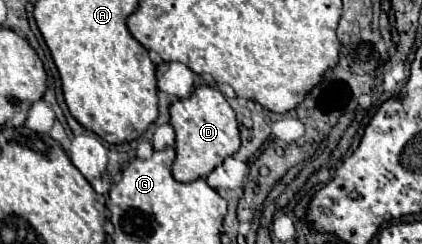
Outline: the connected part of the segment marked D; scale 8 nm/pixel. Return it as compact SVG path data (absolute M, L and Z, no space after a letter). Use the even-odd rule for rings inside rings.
M197 86L189 98L173 102L171 126L177 132L177 158L171 168L173 178L179 182L193 182L197 178L205 178L213 168L221 166L227 156L233 156L239 150L239 128L235 112L225 100L225 96L211 86Z

